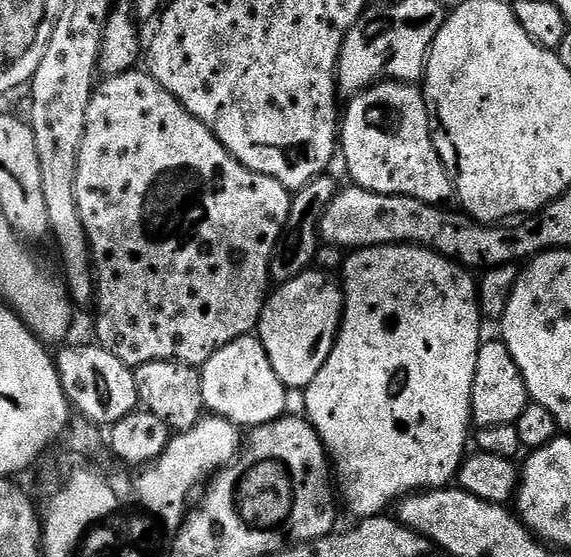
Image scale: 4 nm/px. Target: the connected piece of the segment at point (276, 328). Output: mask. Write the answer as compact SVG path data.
M310 270L274 287L265 301L255 332L267 350L267 358L271 358L271 370L279 374L279 382L283 382L286 389L308 388L315 374L323 370L323 362L327 362L337 340L345 297L342 285L333 279L330 273Z

